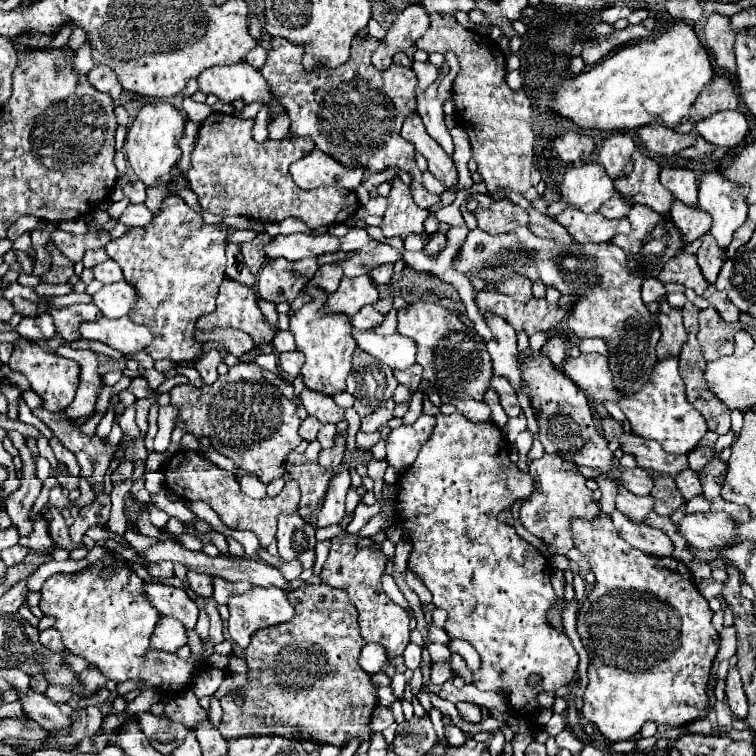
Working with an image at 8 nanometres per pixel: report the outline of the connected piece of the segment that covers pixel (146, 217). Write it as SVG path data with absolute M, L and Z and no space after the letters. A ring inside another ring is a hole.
M128 204L120 216L120 222L126 224L128 228L146 226L150 220L152 220L152 212L146 208L146 204Z

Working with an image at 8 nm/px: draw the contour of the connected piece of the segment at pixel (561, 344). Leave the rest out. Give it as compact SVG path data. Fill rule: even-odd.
M560 336L550 338L550 340L544 344L542 354L548 356L548 360L552 362L552 366L562 366L562 362L564 362L564 358L566 358L566 340L562 340Z

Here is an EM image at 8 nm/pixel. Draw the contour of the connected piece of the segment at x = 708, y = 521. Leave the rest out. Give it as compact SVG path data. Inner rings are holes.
M724 512L686 514L676 528L686 542L698 550L722 550L726 542L732 542L736 532L734 520Z

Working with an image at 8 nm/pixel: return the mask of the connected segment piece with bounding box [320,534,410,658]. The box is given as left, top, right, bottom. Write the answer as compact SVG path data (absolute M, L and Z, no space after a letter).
M338 534L332 538L332 548L328 554L328 560L320 572L320 578L324 584L332 588L344 590L352 604L358 608L358 624L364 642L378 642L384 646L388 658L402 656L404 648L410 642L410 628L408 628L408 616L406 612L392 602L386 592L382 590L382 574L386 570L388 558L382 554L382 550L374 544L358 548L358 538L348 534Z

